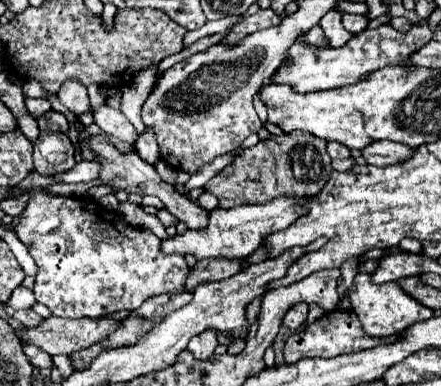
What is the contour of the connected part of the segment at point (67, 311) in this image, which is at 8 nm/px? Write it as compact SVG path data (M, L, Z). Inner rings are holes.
M28 187L30 199L22 213L22 227L16 227L18 239L28 247L32 259L38 265L34 295L36 301L46 305L56 317L88 317L98 319L122 309L138 309L148 297L164 293L184 293L188 265L182 255L164 255L160 251L160 239L148 229L136 229L128 225L114 211L106 211L98 201L88 197L74 199L62 195L50 195L44 187Z

